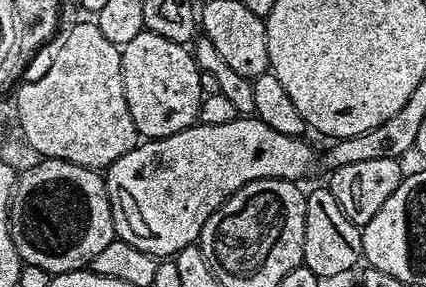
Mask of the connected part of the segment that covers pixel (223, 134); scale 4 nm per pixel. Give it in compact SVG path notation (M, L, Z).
M236 115L233 123L220 123L218 127L209 127L198 123L190 125L185 131L177 131L177 135L168 137L156 137L154 139L144 140L136 144L135 148L130 149L121 159L117 159L112 165L107 166L105 170L105 180L107 183L107 194L109 195L109 207L113 211L113 227L118 240L125 243L133 243L137 251L145 251L151 257L156 259L171 259L175 254L180 253L185 247L198 242L201 231L213 211L217 211L229 197L235 194L241 187L253 183L257 179L281 179L282 181L302 182L302 177L311 169L311 164L317 161L317 153L311 150L311 145L303 137L294 137L293 135L281 135L281 131L273 131L269 123L261 123L259 118L254 115Z

